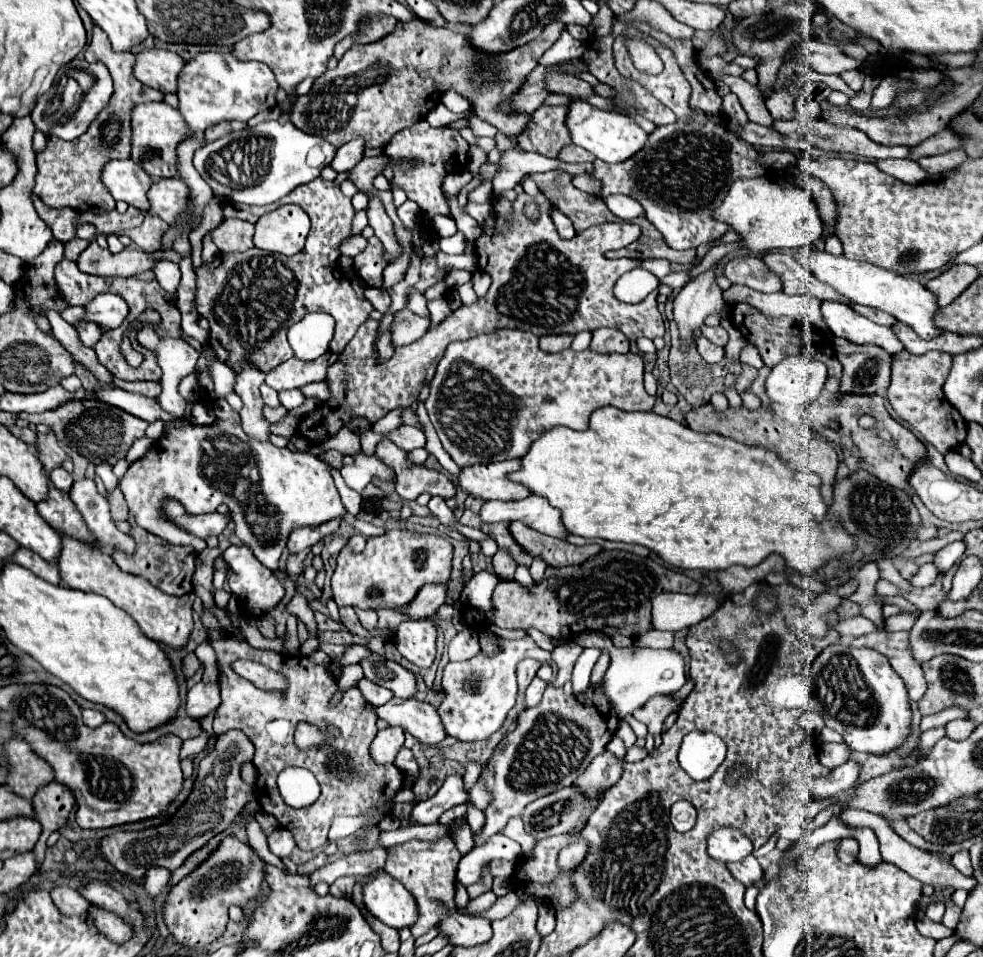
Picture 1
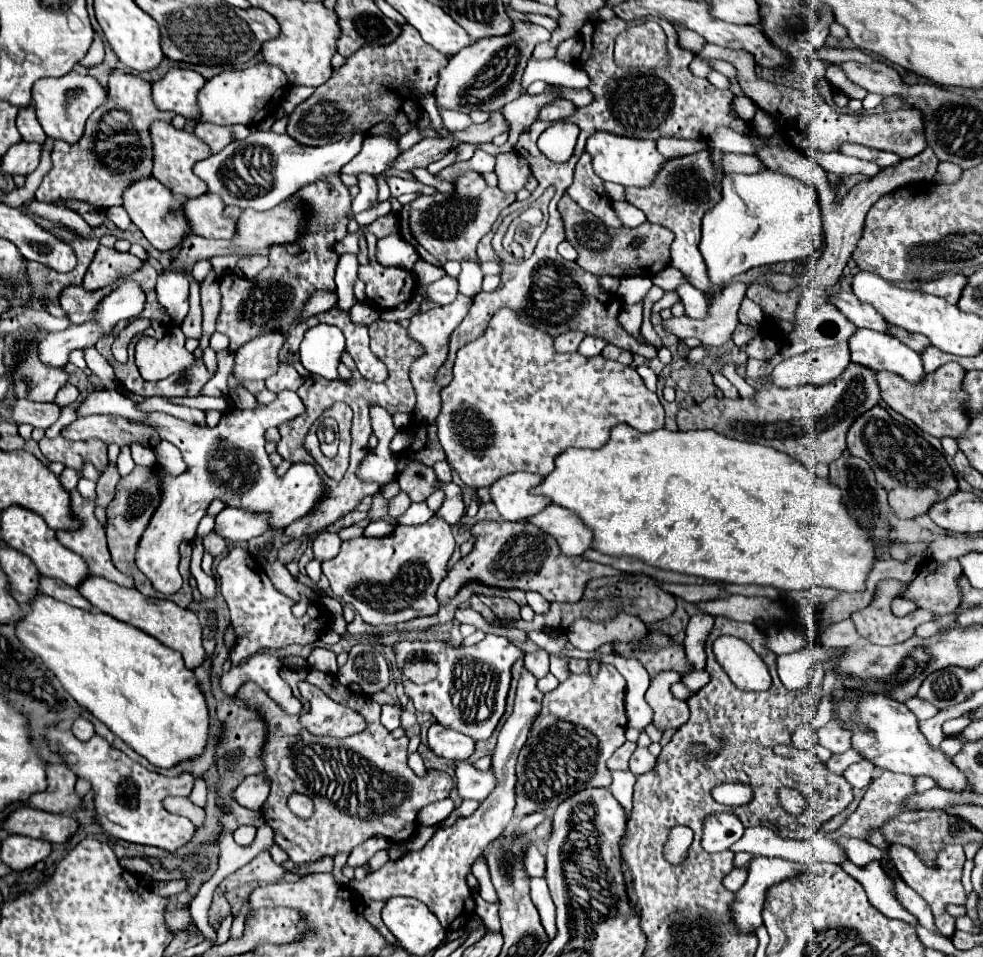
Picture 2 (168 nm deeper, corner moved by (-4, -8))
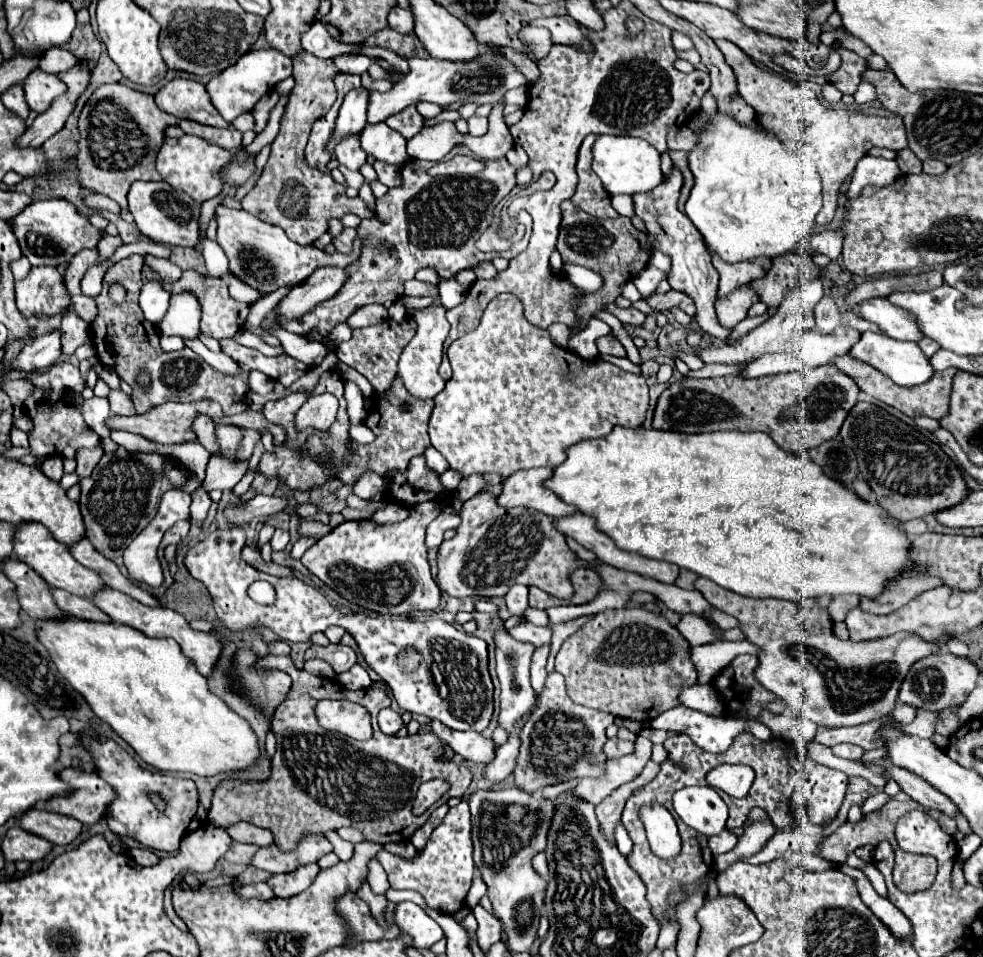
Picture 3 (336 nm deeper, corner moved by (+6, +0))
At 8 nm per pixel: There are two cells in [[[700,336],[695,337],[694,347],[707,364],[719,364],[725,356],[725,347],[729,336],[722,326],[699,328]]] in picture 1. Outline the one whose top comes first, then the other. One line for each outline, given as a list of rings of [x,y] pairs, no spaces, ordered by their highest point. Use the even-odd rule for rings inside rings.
[[[702,325],[702,327],[699,328],[699,331],[701,331],[701,334],[703,334],[707,340],[710,340],[712,344],[716,344],[716,346],[720,347],[726,347],[729,336],[722,326],[709,327],[708,325]]]
[[[703,334],[695,337],[694,347],[696,348],[700,357],[704,359],[707,364],[719,364],[725,356],[725,347],[716,346],[710,340],[707,340]]]

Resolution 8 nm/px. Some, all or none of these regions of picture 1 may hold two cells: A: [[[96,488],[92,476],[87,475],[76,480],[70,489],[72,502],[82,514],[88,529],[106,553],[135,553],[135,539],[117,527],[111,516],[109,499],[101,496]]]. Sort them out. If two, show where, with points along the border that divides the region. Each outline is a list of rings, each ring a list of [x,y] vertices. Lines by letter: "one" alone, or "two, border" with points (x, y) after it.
A: one

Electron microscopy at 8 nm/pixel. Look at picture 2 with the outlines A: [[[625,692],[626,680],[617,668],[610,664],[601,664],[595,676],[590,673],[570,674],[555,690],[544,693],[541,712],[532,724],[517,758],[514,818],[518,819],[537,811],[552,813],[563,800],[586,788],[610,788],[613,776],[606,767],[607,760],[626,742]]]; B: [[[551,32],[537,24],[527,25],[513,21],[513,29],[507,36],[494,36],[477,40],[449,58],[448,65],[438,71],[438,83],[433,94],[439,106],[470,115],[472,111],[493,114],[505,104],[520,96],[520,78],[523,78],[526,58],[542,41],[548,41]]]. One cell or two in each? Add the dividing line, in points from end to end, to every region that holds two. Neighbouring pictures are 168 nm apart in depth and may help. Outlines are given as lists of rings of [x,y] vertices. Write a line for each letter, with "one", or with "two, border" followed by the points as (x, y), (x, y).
A: one
B: one

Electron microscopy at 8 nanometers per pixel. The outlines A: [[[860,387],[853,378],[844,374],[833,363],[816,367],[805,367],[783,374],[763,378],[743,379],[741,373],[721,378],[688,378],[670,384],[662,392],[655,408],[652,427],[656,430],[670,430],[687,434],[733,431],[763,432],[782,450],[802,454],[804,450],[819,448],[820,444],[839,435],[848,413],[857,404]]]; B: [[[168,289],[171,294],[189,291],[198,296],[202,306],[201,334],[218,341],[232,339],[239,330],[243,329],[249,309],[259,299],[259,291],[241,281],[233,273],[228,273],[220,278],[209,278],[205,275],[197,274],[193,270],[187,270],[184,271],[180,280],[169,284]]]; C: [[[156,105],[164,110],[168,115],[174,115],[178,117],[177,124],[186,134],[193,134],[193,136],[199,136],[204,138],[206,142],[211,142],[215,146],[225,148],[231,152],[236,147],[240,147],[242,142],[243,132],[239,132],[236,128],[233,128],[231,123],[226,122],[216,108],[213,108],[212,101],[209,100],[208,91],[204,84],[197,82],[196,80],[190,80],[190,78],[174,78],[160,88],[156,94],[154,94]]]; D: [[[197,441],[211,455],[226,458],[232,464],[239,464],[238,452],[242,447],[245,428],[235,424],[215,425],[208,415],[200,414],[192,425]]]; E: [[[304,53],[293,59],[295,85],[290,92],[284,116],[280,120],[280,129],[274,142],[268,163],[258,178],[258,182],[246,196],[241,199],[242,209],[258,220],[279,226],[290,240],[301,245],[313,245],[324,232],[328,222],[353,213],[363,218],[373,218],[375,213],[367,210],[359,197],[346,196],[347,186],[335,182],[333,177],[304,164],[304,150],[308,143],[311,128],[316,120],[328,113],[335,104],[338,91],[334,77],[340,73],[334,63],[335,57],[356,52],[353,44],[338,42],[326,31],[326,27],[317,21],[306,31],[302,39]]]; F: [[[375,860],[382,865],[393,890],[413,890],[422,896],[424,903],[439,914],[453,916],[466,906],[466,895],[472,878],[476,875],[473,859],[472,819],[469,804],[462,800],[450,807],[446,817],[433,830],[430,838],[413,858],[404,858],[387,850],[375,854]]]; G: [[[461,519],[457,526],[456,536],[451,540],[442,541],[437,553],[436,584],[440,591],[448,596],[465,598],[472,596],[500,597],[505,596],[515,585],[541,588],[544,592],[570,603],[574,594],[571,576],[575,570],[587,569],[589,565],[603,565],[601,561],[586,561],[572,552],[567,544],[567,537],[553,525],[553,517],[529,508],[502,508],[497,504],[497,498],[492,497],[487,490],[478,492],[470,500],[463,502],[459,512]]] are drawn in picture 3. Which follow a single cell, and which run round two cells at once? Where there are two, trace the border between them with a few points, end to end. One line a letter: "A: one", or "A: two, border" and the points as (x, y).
A: one
B: two, border (224, 276), (228, 292), (235, 299), (252, 303)
C: two, border (179, 119), (192, 119), (199, 123), (219, 127), (230, 125)
D: two, border (216, 425), (214, 437), (217, 450), (212, 454)
E: two, border (305, 51), (318, 57), (333, 59)
F: one
G: one

